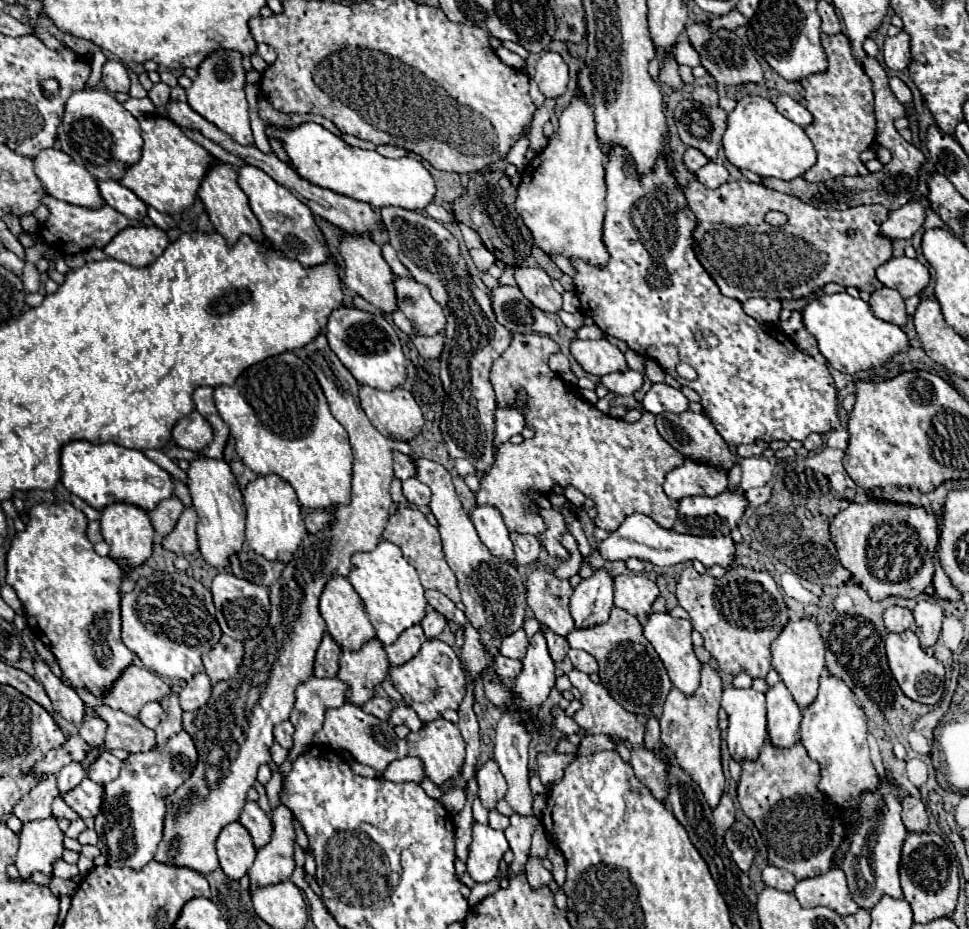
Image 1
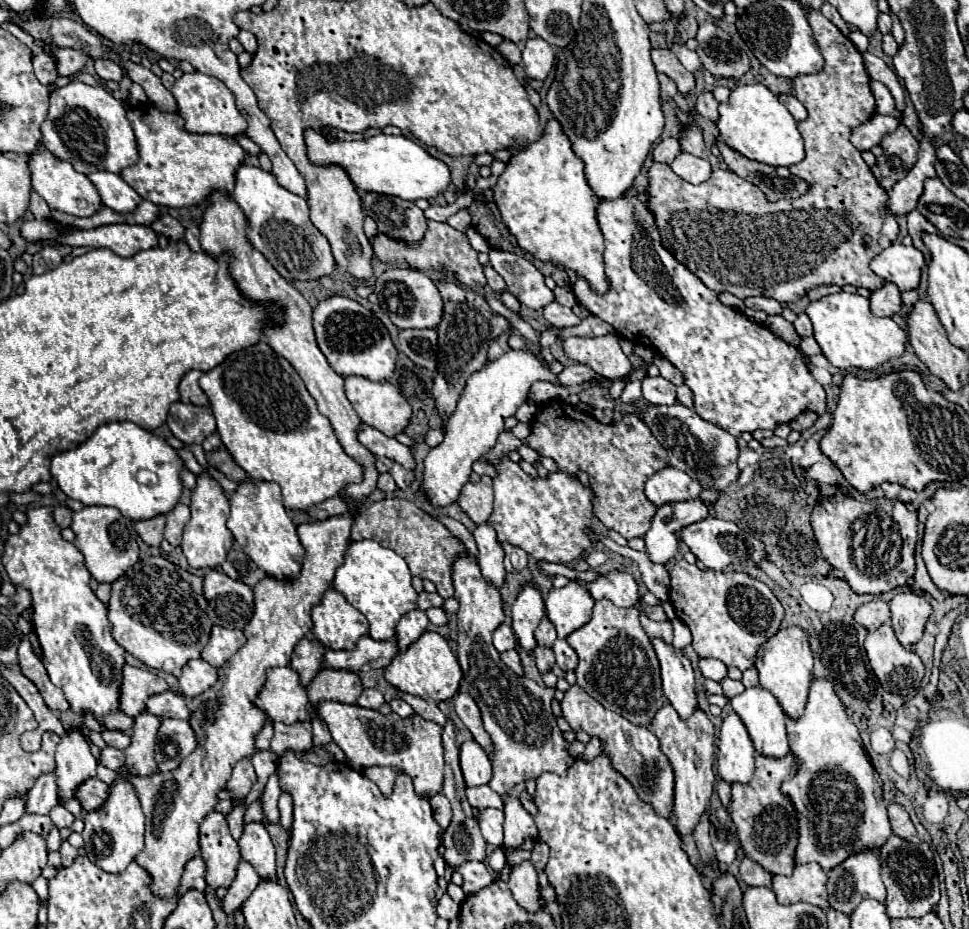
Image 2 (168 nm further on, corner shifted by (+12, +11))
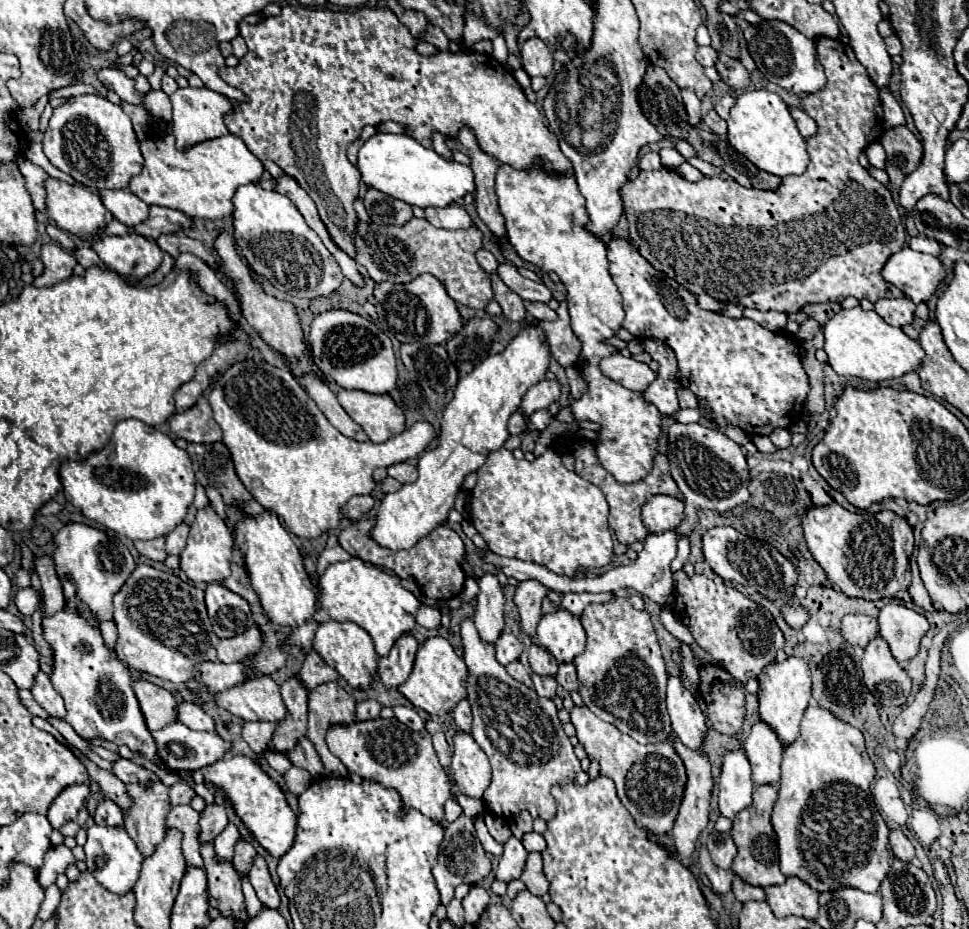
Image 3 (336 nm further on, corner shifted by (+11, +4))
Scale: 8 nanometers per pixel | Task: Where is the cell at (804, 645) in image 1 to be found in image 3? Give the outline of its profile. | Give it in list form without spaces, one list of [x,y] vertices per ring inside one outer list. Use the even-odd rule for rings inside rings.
[[[785,658],[783,662],[773,662],[759,674],[759,714],[769,728],[777,734],[783,746],[791,744],[799,736],[799,722],[811,700],[811,676],[809,666],[801,658]]]

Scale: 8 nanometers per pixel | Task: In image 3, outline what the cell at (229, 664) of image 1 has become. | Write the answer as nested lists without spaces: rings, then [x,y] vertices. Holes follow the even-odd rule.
[[[257,626],[245,630],[239,636],[221,640],[217,646],[217,660],[223,664],[231,664],[231,662],[241,662],[253,654],[257,654],[263,646],[263,634]]]

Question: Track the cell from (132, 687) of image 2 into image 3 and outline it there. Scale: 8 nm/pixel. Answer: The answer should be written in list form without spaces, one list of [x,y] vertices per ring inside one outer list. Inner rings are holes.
[[[135,680],[133,688],[151,732],[177,722],[177,700],[169,690],[147,680]]]

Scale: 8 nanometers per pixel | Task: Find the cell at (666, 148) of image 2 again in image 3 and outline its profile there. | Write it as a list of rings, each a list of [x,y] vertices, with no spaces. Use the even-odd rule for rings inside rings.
[[[649,152],[649,154],[639,156],[637,166],[639,166],[639,170],[657,170],[657,168],[661,168],[661,158],[657,152]]]

